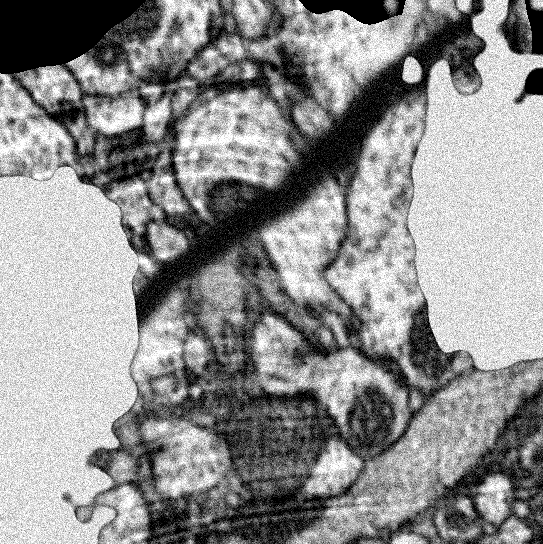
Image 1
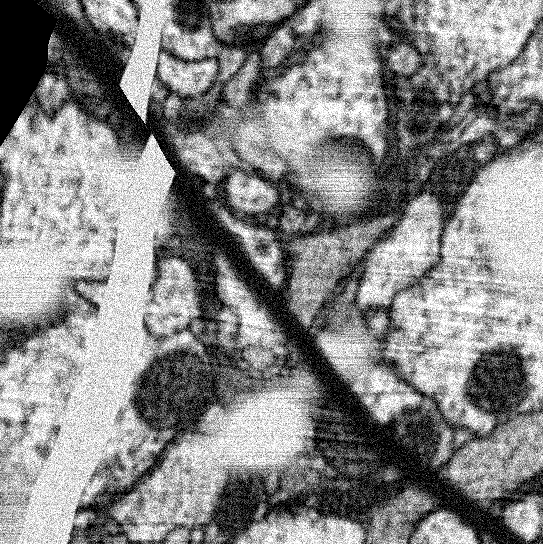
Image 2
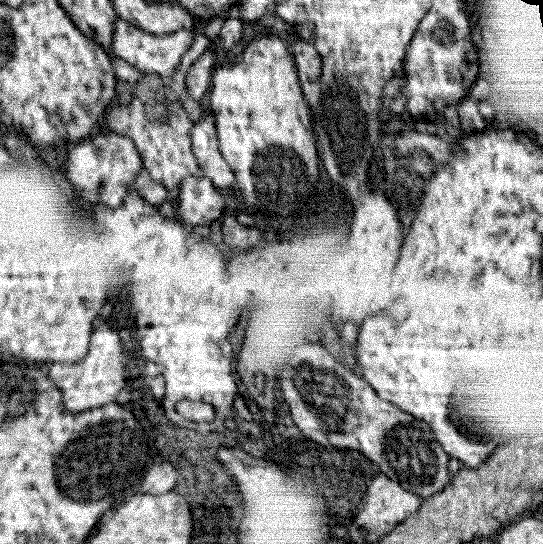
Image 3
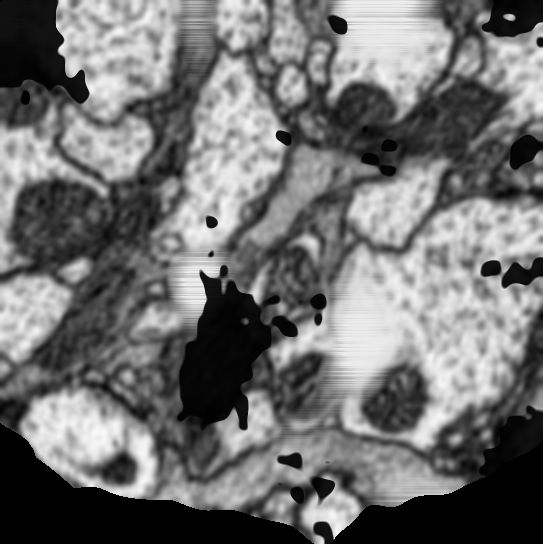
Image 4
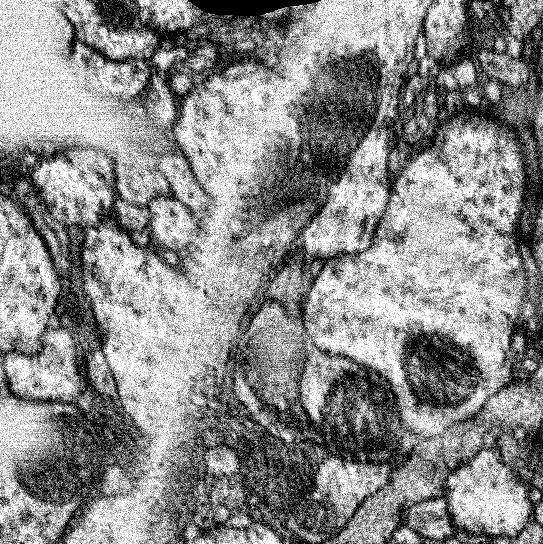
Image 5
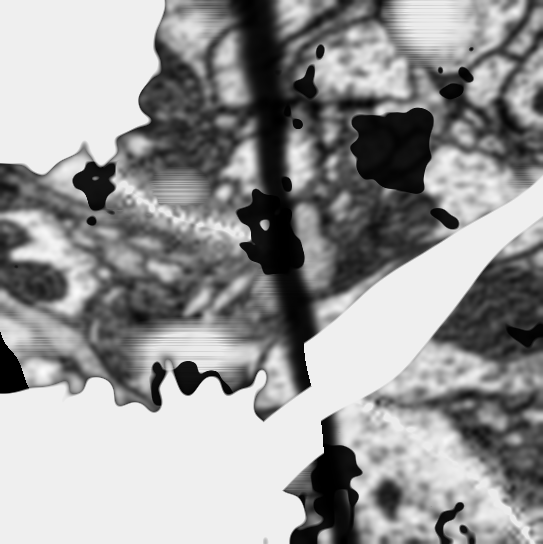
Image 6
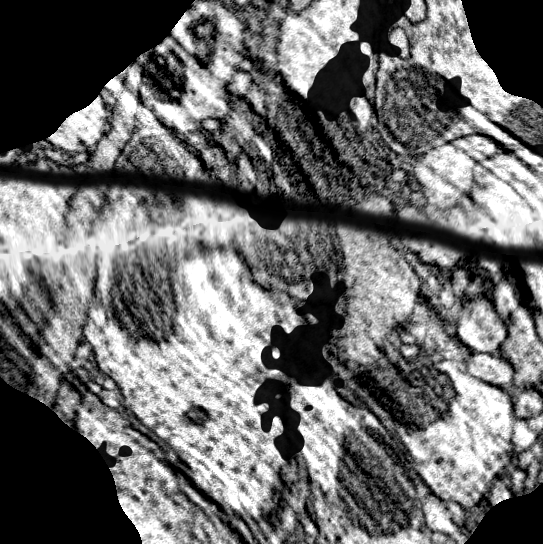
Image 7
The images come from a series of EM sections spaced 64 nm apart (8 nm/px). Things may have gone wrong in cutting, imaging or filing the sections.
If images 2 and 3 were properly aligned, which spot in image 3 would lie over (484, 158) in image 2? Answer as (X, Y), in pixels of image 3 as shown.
(428, 175)

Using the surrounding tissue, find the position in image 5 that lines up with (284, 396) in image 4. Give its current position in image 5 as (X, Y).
(353, 450)

